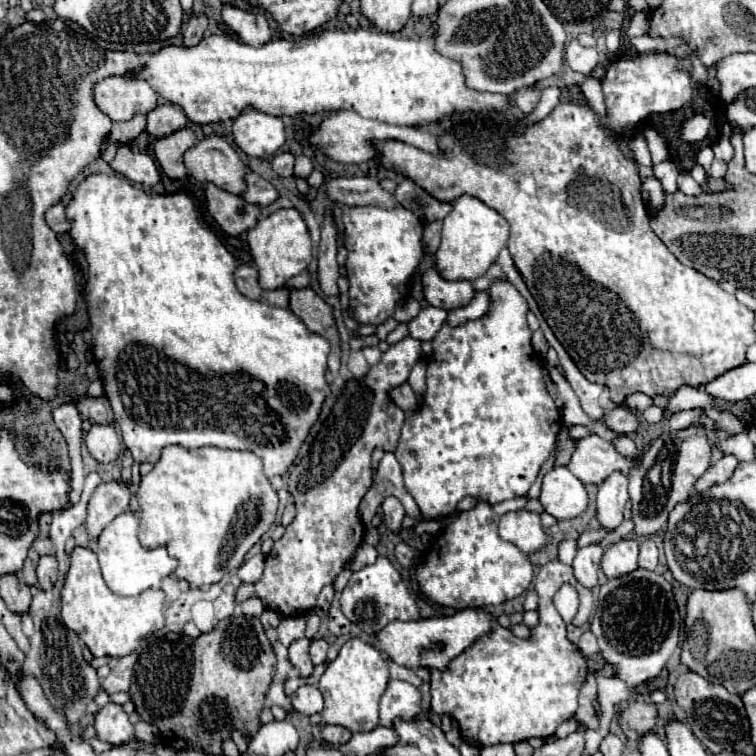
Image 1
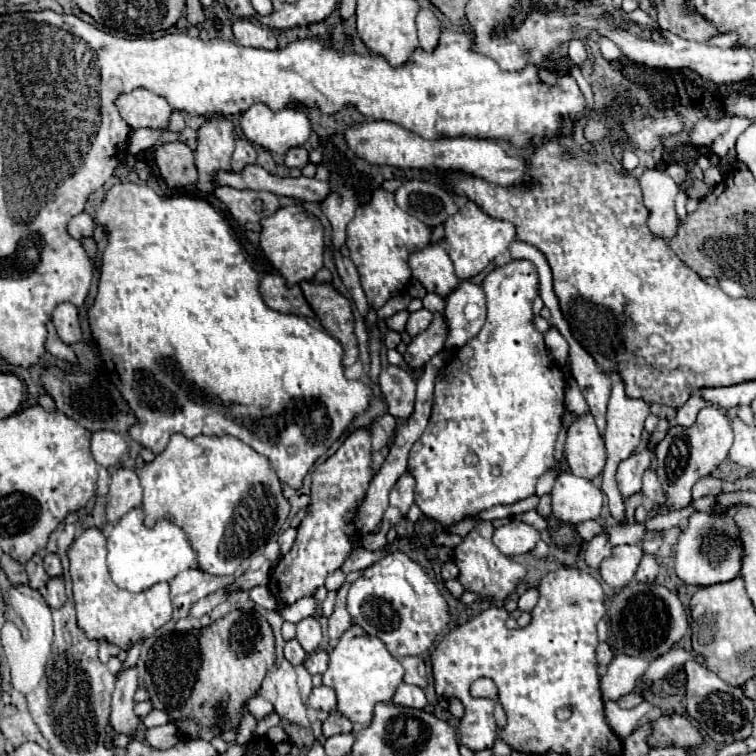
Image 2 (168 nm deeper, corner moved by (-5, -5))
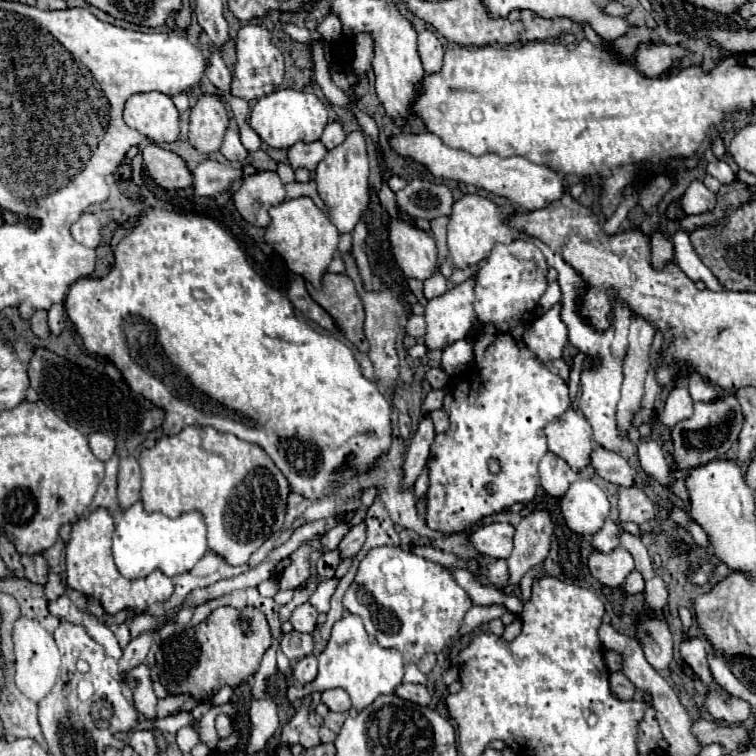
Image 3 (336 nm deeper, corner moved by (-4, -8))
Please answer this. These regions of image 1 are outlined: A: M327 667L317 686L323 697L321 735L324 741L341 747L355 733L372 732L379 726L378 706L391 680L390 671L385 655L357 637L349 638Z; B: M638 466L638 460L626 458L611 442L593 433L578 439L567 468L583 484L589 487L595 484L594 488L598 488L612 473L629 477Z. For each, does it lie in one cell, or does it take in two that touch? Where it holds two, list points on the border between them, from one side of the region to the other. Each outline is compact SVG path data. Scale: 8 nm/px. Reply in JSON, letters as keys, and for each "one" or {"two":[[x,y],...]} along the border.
{"A":{"two":[[322,726],[324,724],[341,725],[353,734]]},"B":"one"}

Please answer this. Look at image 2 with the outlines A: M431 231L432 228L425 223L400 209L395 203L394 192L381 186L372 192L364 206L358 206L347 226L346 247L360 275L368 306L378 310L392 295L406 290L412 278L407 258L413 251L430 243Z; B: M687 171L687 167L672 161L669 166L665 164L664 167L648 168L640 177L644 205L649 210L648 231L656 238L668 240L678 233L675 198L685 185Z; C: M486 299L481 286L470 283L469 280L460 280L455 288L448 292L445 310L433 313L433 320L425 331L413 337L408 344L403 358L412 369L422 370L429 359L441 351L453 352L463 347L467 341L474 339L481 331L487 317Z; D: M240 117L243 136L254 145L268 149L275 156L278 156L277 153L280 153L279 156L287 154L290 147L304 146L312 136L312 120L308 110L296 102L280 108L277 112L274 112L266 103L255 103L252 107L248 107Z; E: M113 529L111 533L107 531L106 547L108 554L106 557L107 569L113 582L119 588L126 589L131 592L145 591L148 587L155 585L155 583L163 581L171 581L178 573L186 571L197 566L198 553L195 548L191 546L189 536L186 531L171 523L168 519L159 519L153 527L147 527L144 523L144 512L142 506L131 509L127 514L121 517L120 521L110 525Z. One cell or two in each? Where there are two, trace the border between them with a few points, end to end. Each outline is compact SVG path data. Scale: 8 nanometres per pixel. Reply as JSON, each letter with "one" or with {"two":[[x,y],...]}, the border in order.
{"A":"one","B":{"two":[[664,167],[664,171],[680,187]]},"C":{"two":[[442,312],[448,325],[444,345],[446,349]]},"D":"one","E":"one"}

